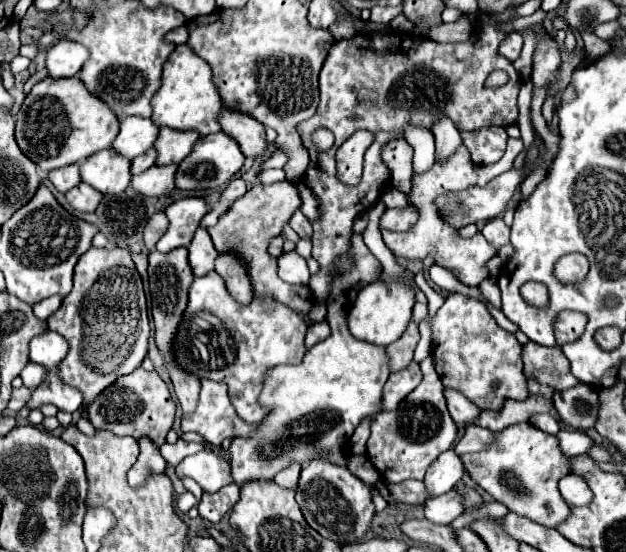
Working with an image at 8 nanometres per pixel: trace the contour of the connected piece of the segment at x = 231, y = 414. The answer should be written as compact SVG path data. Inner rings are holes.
M201 380L201 394L199 394L199 402L197 402L195 412L181 418L181 430L183 432L197 432L207 442L211 442L213 446L219 446L225 438L237 438L237 436L239 438L251 438L253 432L257 430L257 426L259 426L259 422L249 424L241 416L237 416L233 404L229 402L225 382L213 382L213 380Z

